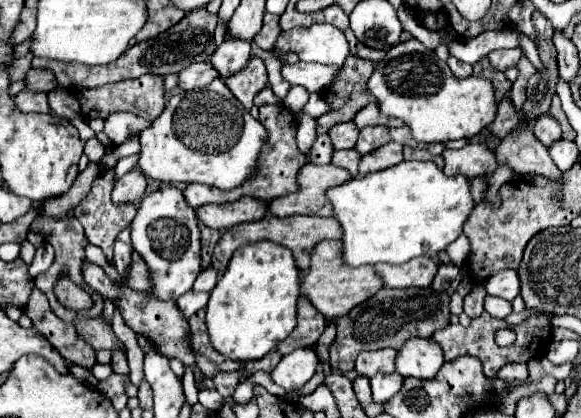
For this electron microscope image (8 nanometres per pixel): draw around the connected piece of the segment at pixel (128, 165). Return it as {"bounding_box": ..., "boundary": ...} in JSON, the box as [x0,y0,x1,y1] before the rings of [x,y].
{"bounding_box":[115,154,139,178],"boundary":[[[133,154],[133,156],[127,156],[127,158],[121,158],[115,166],[115,178],[121,178],[123,174],[127,174],[129,170],[133,170],[139,162],[139,154]]]}

